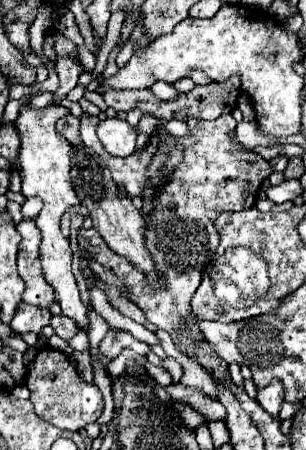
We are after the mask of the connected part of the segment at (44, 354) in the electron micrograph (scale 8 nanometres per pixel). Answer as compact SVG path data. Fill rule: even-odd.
M44 347L36 353L36 359L26 377L26 387L30 389L30 401L34 403L36 413L48 423L54 423L58 429L80 431L102 415L104 401L100 389L94 383L80 379L74 365L70 363L70 357L56 349Z

